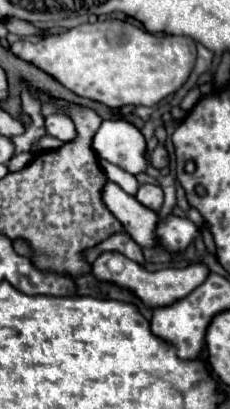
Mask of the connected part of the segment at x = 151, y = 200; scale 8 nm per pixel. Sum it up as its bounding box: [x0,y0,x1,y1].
[135,184,163,212]

